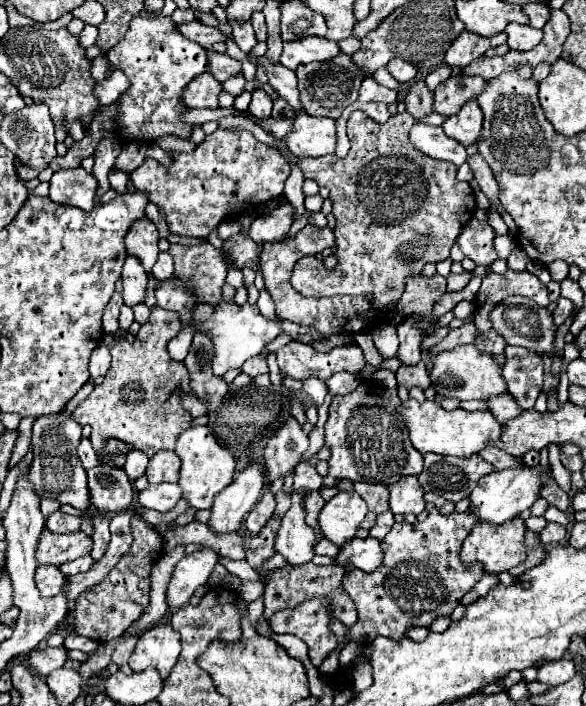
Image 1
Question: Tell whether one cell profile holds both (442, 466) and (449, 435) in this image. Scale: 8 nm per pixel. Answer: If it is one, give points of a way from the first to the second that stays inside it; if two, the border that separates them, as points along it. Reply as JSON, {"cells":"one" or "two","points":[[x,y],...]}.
{"cells":"two","points":[[423,454],[437,453],[441,456],[452,456],[457,458],[468,458],[472,457],[472,455],[479,454]]}

